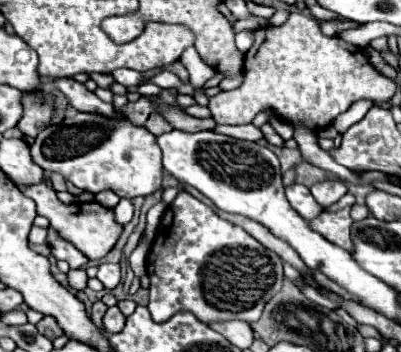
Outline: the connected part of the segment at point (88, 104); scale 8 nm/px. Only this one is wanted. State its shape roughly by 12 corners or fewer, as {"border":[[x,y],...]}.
{"border":[[56,78],[70,106],[80,112],[114,116],[114,108],[102,102],[82,82]]}

